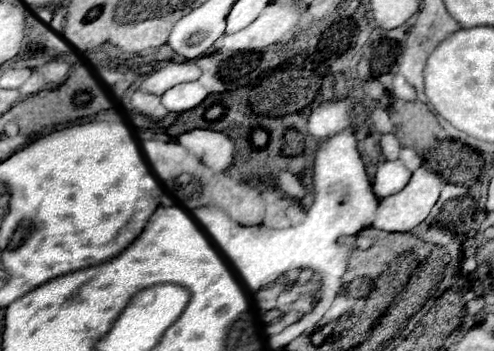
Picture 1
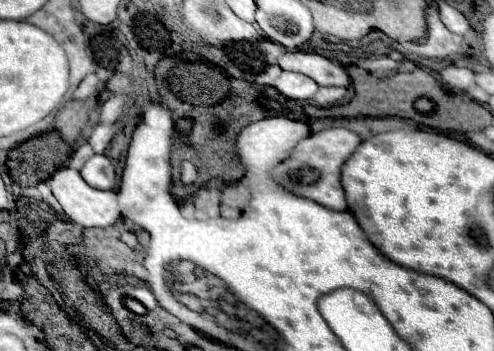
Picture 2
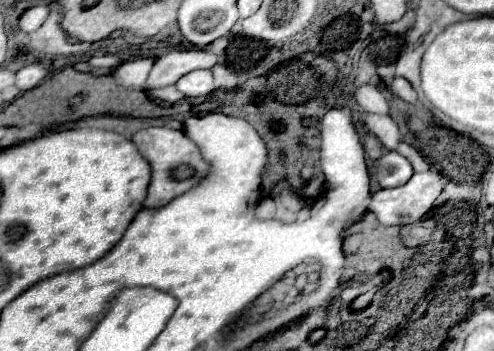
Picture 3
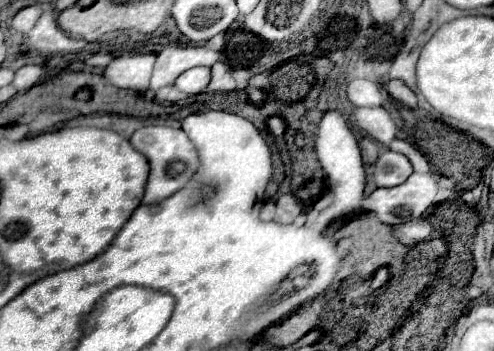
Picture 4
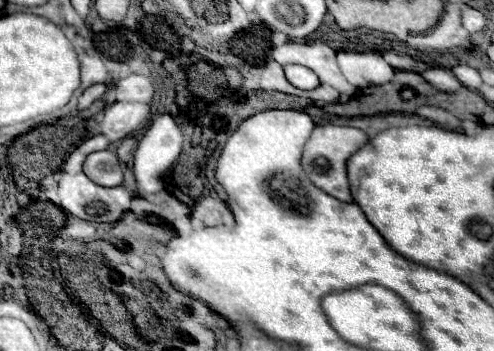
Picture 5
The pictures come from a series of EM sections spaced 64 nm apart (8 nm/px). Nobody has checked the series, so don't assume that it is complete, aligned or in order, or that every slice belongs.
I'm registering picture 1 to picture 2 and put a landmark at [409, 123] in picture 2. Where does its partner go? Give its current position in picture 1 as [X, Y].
[98, 113]

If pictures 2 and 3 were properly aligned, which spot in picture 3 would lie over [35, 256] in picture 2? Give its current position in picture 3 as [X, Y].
[458, 256]

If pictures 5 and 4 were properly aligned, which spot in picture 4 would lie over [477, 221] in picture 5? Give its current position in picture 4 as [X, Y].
[16, 221]

